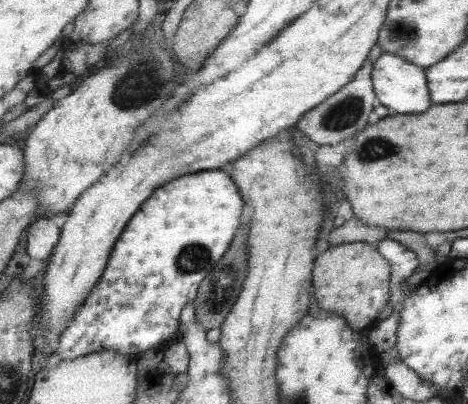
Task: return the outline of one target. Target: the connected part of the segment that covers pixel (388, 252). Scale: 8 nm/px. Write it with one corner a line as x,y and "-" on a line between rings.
383,239
379,243
379,251
392,264
392,289
401,288
407,277
411,277
419,265
415,251
407,249
405,245
401,245
399,241
393,241
393,239

